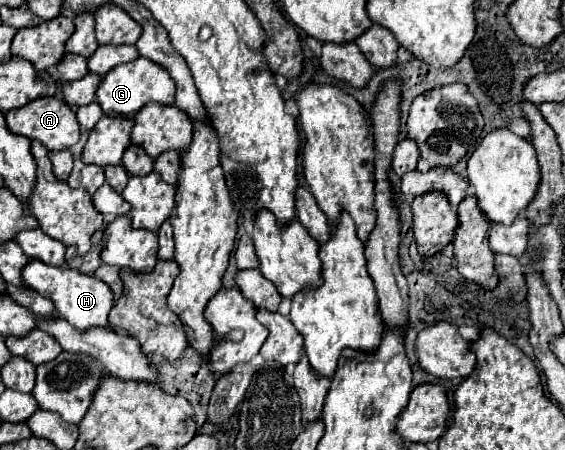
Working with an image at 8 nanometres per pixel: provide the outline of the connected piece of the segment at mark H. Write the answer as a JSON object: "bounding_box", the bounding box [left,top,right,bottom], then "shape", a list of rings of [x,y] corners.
{"bounding_box":[21,259,113,331],"shape":[[[29,259],[29,263],[21,271],[21,277],[27,287],[35,289],[43,297],[49,297],[53,301],[57,313],[63,319],[67,319],[73,327],[83,331],[89,327],[107,327],[109,325],[107,315],[113,307],[113,293],[103,281],[95,279],[93,275],[77,273],[75,269],[69,269],[67,265],[55,267],[55,265],[45,265],[43,261]]]}

